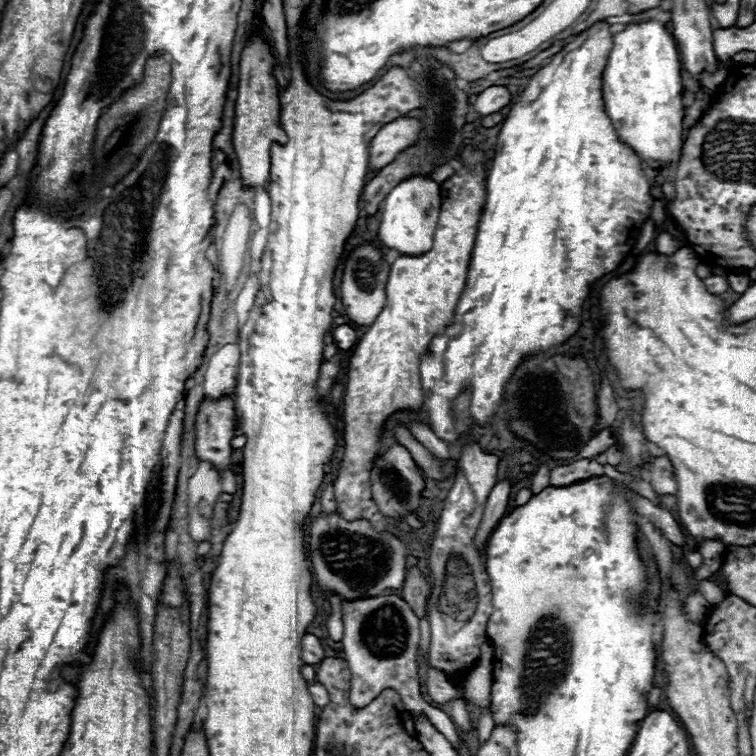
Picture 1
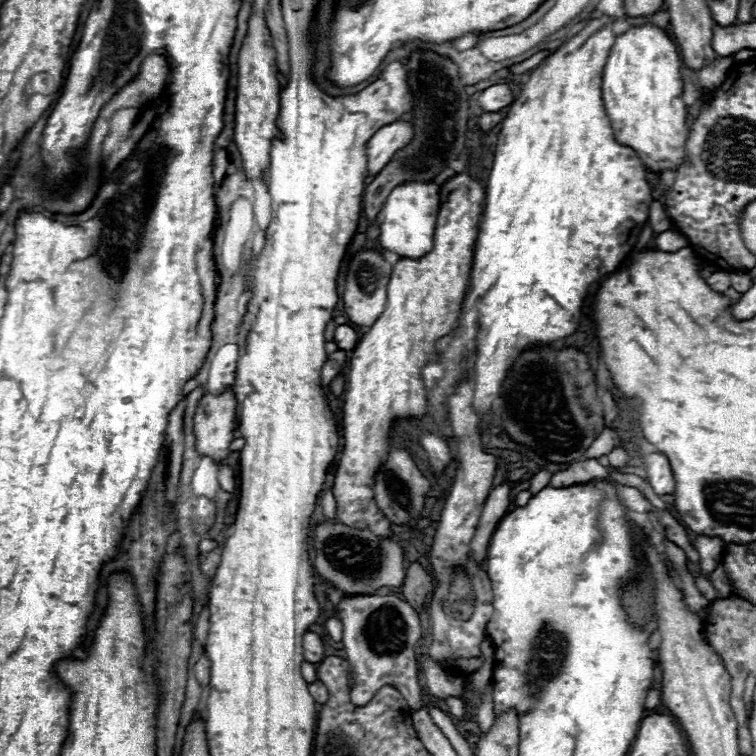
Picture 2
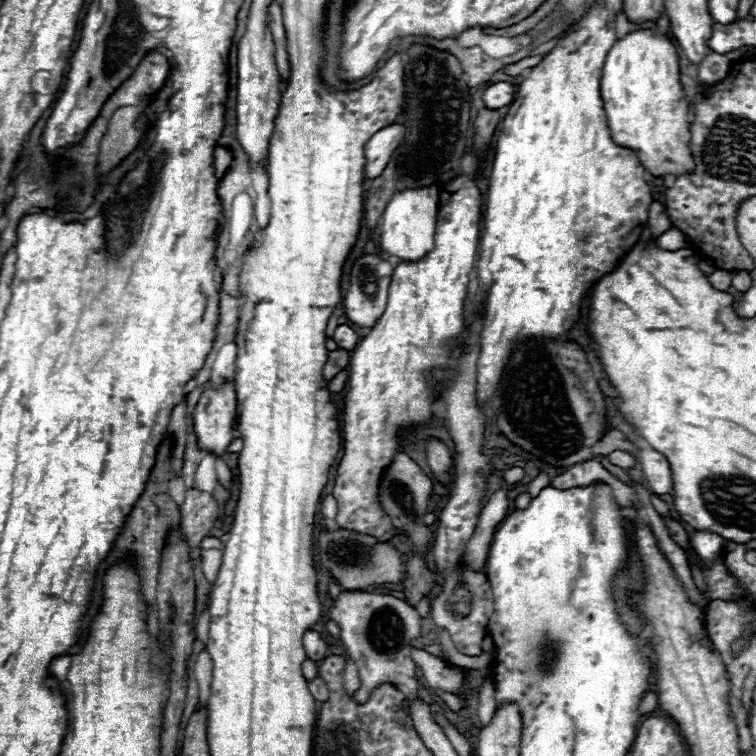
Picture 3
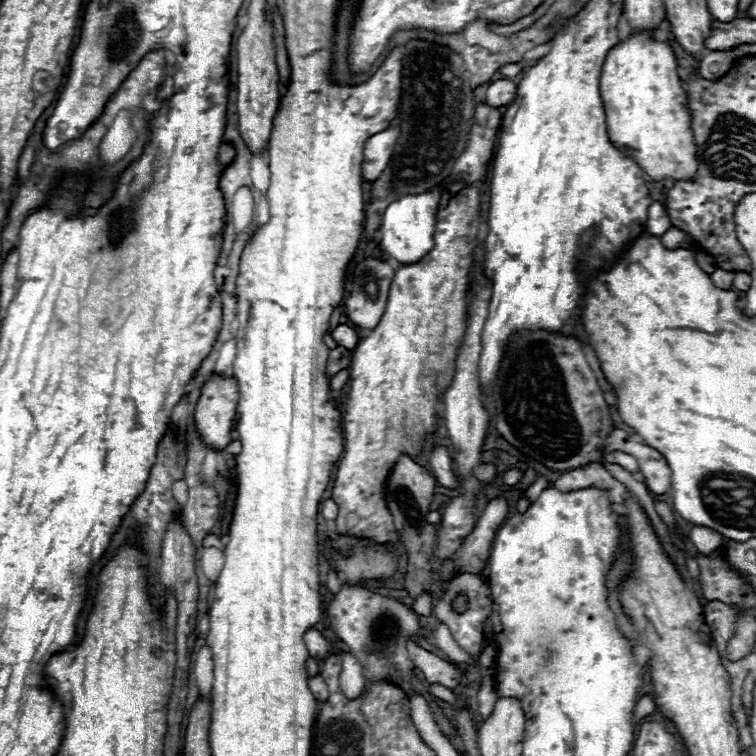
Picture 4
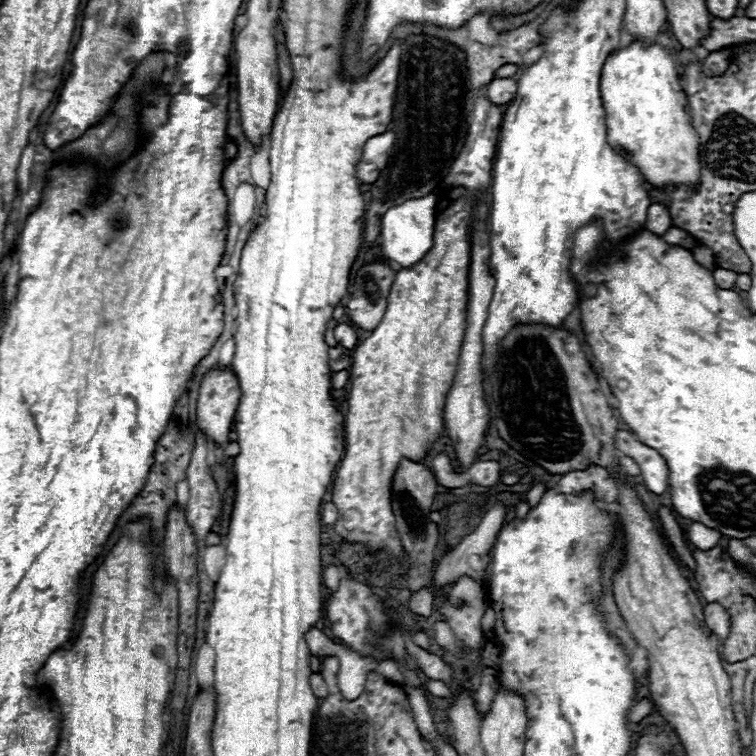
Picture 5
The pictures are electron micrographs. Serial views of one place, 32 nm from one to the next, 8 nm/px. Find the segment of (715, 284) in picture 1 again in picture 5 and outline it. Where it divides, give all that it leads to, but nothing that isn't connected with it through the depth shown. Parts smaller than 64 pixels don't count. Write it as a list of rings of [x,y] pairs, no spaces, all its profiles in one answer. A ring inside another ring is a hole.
[[[716,268],[714,270],[714,282],[724,288],[724,290],[730,290],[734,288],[734,282],[736,282],[736,272],[730,272],[730,270],[722,270],[722,268]]]

